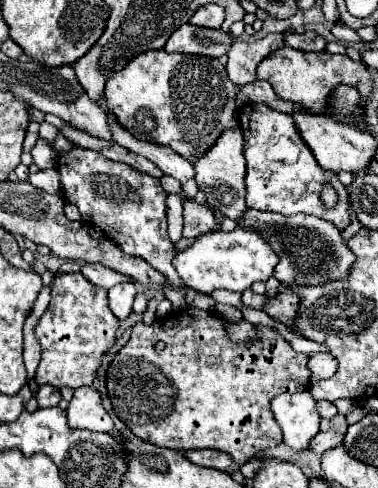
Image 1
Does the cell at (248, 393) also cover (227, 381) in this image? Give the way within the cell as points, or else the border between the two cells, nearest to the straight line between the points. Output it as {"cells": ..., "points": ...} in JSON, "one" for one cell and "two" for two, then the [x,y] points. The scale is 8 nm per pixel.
{"cells":"one","points":[[232,392]]}

